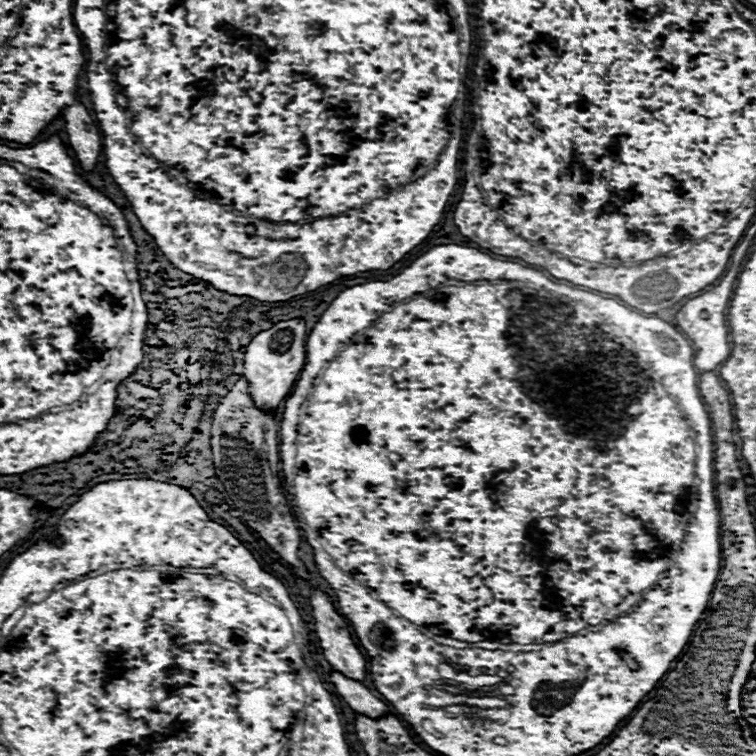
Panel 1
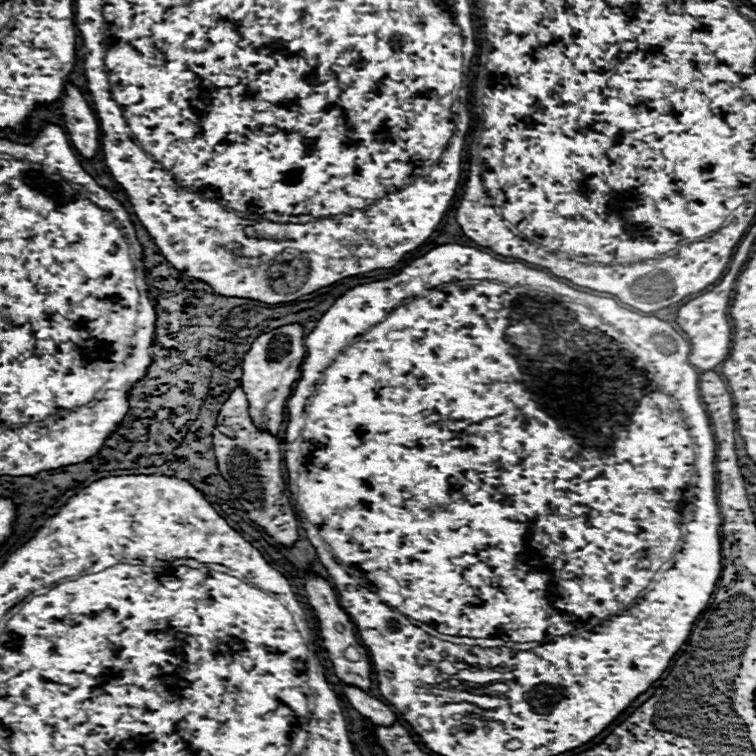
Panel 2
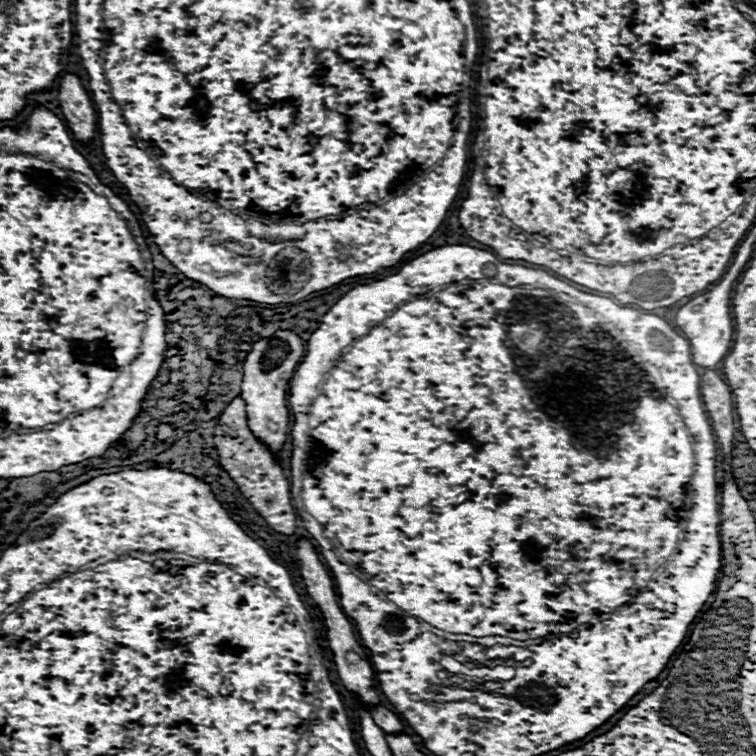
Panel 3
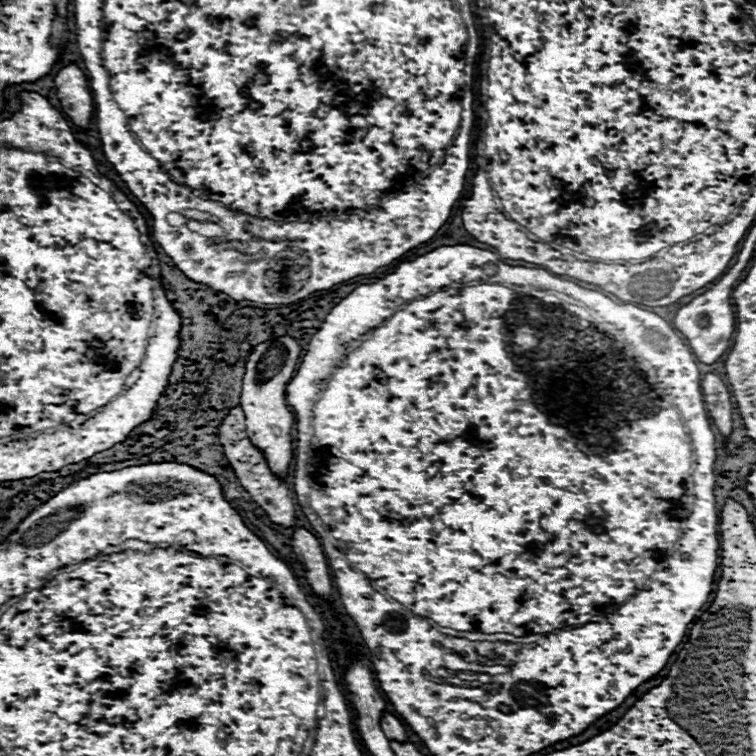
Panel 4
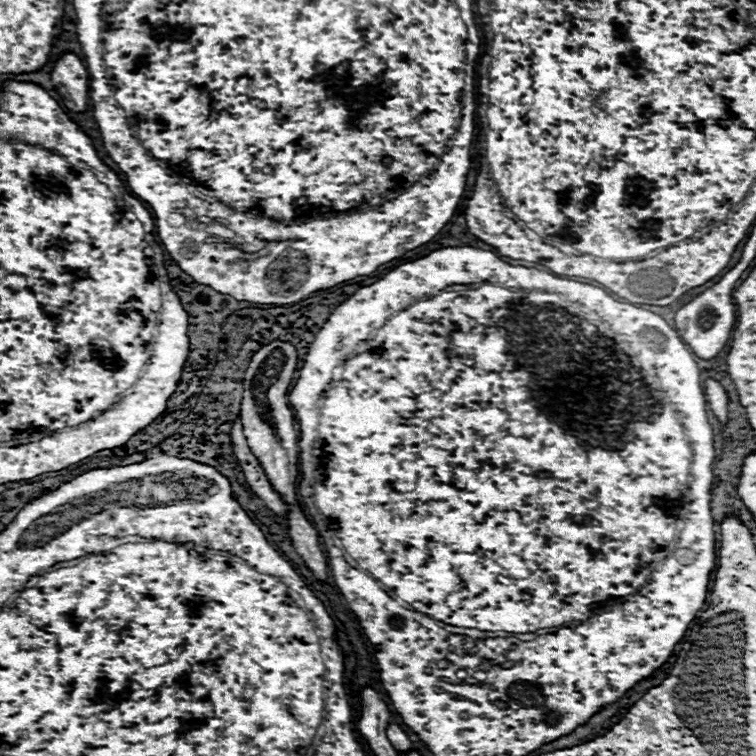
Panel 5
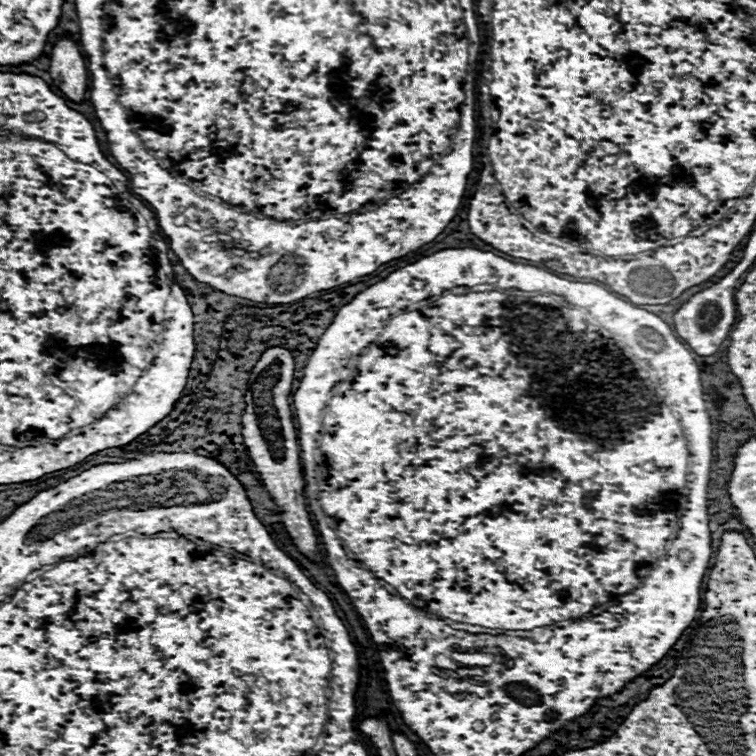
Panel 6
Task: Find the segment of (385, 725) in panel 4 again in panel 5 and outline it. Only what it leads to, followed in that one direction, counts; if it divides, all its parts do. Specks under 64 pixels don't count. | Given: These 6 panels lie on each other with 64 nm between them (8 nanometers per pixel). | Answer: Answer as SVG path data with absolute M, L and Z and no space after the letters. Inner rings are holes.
M390 722L390 724L388 724L388 728L386 728L386 734L388 734L390 742L396 746L396 750L398 750L398 752L406 752L406 750L410 750L410 748L412 748L412 742L408 740L406 732L404 732L398 724Z

